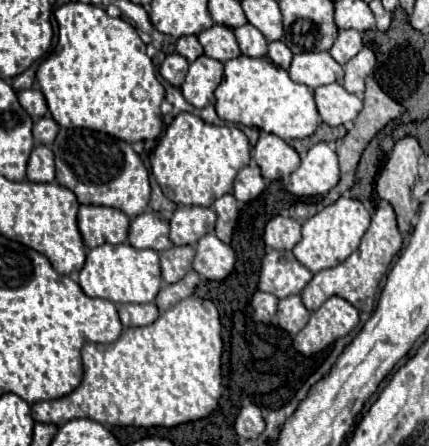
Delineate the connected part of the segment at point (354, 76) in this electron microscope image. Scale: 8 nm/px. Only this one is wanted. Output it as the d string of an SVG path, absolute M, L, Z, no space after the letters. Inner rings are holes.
M362 48L354 58L350 58L344 64L344 82L342 82L342 86L348 92L362 98L364 96L364 80L370 74L370 70L374 68L374 64L376 64L374 52L370 48Z

